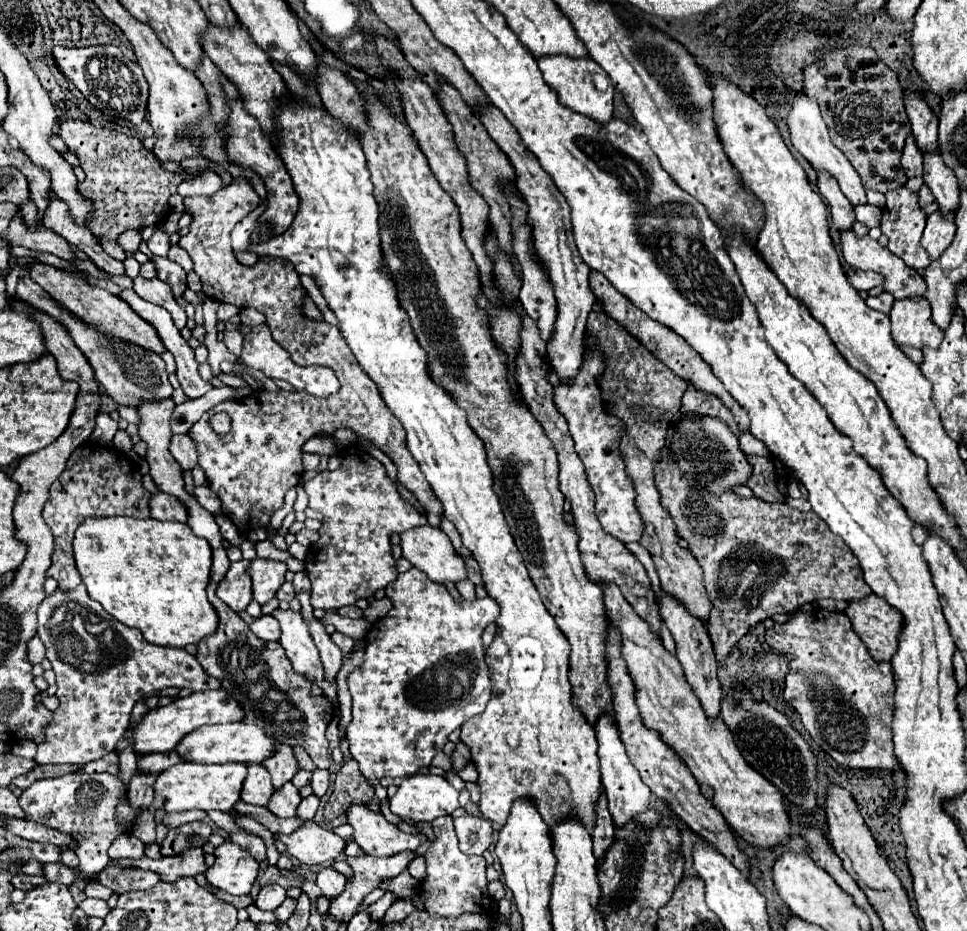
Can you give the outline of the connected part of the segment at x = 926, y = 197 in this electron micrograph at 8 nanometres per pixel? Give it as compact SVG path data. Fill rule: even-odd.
M924 184L922 188L920 188L920 208L926 212L926 214L932 214L932 212L936 212L938 210L938 202L936 202L936 198L932 196L932 192L930 192L930 188Z

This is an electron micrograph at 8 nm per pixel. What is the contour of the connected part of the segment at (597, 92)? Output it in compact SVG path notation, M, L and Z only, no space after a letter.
M542 56L538 58L538 68L544 74L544 80L550 88L554 88L560 96L560 102L580 114L586 114L600 124L606 124L612 118L612 98L614 98L614 86L606 72L602 72L600 64L596 64L590 58L570 58L570 56Z

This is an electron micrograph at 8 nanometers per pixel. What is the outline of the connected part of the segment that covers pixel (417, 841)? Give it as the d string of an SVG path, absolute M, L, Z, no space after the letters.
M352 804L346 808L346 822L354 828L354 840L370 856L394 856L398 852L416 850L426 836L406 834L396 824L384 820L380 812L372 812L368 806Z

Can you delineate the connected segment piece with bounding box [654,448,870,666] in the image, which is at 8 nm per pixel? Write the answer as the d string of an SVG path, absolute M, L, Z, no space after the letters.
M666 448L664 458L654 466L656 488L662 496L662 506L672 516L678 536L688 542L688 550L694 554L704 570L704 586L714 604L708 634L714 646L716 662L722 666L736 646L736 642L748 632L750 626L764 622L774 614L792 612L804 604L812 604L820 598L836 600L860 600L870 594L870 586L862 580L858 558L846 548L840 536L834 536L826 528L824 520L816 512L800 512L788 504L768 504L758 498L740 498L736 494L714 496L700 484L692 484L682 476L672 452Z

